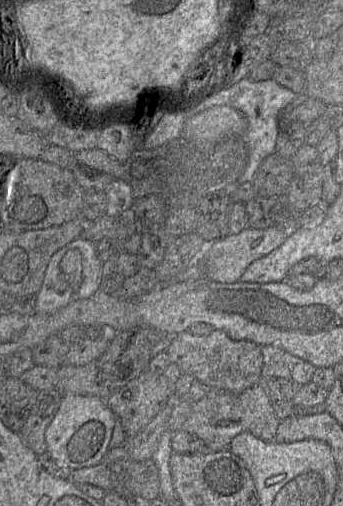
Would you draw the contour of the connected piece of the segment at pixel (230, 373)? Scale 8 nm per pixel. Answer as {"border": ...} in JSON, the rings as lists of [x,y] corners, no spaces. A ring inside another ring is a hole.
{"border":[[[214,329],[207,336],[196,336],[185,330],[172,337],[166,352],[170,362],[176,364],[182,371],[182,374],[190,374],[210,388],[220,388],[232,393],[240,393],[261,382],[263,366],[261,346],[250,341],[234,341],[224,331],[218,329]]]}

